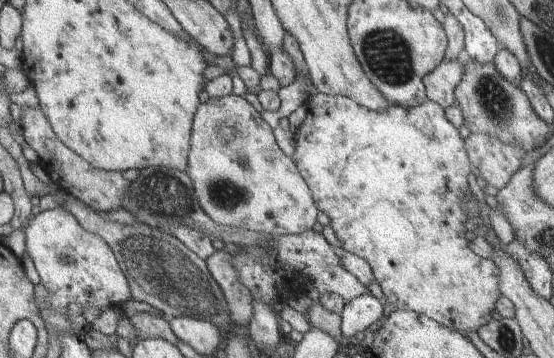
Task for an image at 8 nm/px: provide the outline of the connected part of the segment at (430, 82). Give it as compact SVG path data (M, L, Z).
M464 59L445 61L426 77L428 99L440 107L455 105L455 90L463 80Z

